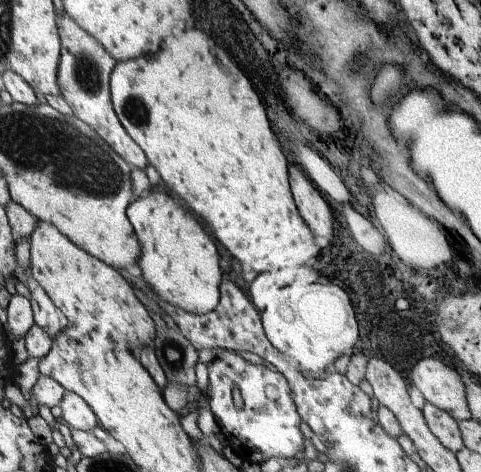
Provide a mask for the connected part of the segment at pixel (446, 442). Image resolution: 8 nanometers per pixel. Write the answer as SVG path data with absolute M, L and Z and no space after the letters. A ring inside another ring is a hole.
M426 402L422 408L423 417L432 434L448 449L456 454L465 444L457 421L438 406Z

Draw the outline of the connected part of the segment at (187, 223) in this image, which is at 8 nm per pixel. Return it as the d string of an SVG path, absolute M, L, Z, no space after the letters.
M153 190L146 198L133 199L126 214L140 242L136 273L146 280L160 302L168 302L192 314L212 312L220 302L219 286L223 280L214 236L190 216L188 208L178 206L178 202L164 192Z

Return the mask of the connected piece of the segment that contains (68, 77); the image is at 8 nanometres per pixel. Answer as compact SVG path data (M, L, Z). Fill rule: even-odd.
M66 12L57 16L58 32L61 40L60 60L58 60L58 86L61 95L70 105L73 114L86 122L94 132L98 132L100 138L110 144L118 156L122 156L130 167L146 168L146 156L138 148L138 144L128 136L124 126L120 124L112 100L110 98L110 77L116 60L104 50L104 46L90 36L86 30L82 30Z

